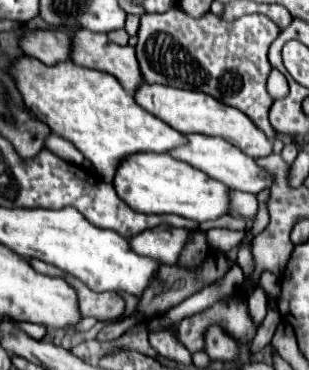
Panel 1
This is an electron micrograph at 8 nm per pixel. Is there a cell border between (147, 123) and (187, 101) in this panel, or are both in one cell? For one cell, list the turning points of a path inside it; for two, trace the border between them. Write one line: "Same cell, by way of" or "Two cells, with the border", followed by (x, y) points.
Two cells, with the border (134, 95), (135, 102), (141, 108), (150, 112), (159, 120), (163, 120), (163, 122), (169, 124), (177, 132), (185, 135)

